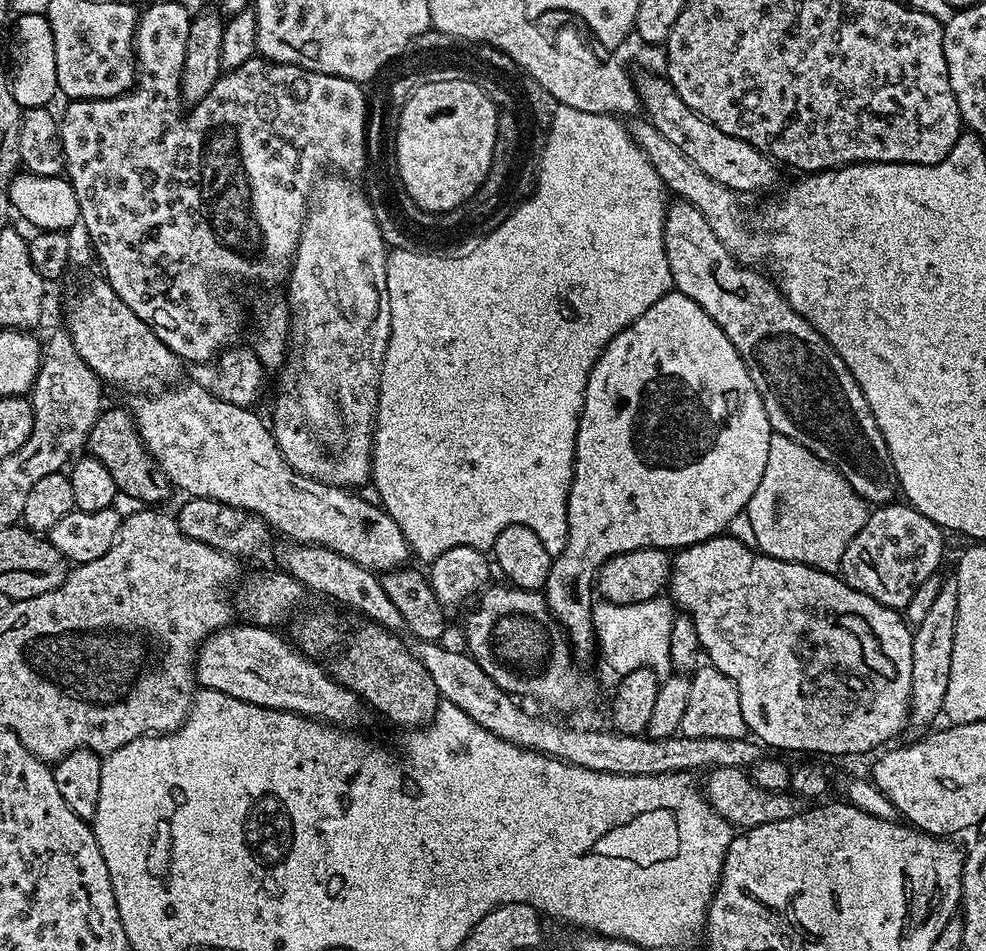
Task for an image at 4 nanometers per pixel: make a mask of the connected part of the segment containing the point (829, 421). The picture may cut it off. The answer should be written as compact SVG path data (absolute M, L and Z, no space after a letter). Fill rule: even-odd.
M676 198L665 207L664 249L672 275L672 288L694 298L694 302L698 302L698 306L702 306L702 310L706 310L706 314L718 322L726 338L734 342L734 350L738 350L743 358L750 382L754 382L762 398L762 406L766 406L766 418L770 418L773 433L806 446L806 450L825 460L831 468L836 468L869 505L893 503L898 496L898 485L886 438L882 438L882 430L878 430L878 422L874 422L874 414L858 382L839 354L818 334L818 330L814 330L806 318L798 315L784 301L775 283L767 275L759 276L743 268L736 261L737 257L726 246L722 246L722 242L718 242L718 234L710 230L706 218L702 218L698 208L690 206L690 202Z

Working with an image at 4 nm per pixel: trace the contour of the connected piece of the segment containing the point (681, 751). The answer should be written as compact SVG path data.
M413 639L410 647L416 658L430 670L430 678L434 678L434 686L438 686L441 701L458 706L465 714L470 714L478 726L486 726L490 734L498 734L498 738L506 738L506 742L514 742L519 748L529 748L532 752L541 752L544 756L550 756L553 760L565 760L568 764L582 766L591 772L613 772L623 776L653 776L654 774L666 774L667 772L691 772L696 768L711 770L714 768L742 768L751 769L754 762L762 759L762 748L752 738L690 738L683 734L677 734L670 738L650 740L647 735L623 736L615 730L608 732L595 732L588 728L583 732L580 728L567 728L564 724L555 724L544 716L535 716L523 708L523 703L517 702L507 692L503 692L490 677L474 662L474 658L467 651L455 652L452 648L443 648L443 643L434 640Z

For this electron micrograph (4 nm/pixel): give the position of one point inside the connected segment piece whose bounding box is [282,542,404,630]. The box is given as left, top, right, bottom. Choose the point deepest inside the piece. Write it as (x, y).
(321, 570)

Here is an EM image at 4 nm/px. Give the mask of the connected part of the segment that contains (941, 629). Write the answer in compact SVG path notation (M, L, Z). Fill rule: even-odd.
M955 579L941 583L938 596L926 618L912 633L912 665L910 666L910 720L927 729L932 719L944 711L946 686L950 686L950 662L954 658L954 630L958 622L958 586Z

